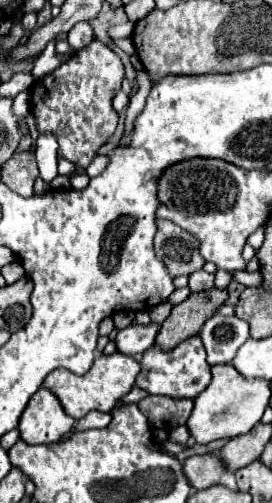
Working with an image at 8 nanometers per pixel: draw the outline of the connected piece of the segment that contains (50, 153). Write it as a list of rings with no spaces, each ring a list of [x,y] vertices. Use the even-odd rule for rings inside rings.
[[[38,135],[36,139],[36,159],[40,167],[40,177],[50,183],[58,175],[58,143],[54,135]]]

